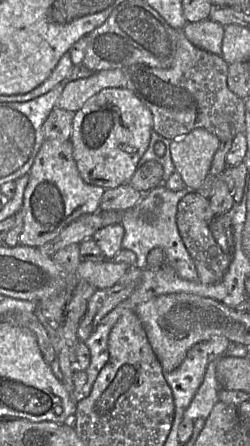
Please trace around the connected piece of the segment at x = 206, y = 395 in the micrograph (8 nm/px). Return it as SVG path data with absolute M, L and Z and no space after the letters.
M219 358L211 361L206 369L204 379L194 395L189 407L184 413L184 418L192 421L198 418L206 419L213 406L219 401L218 392L221 388L216 377L216 366Z

